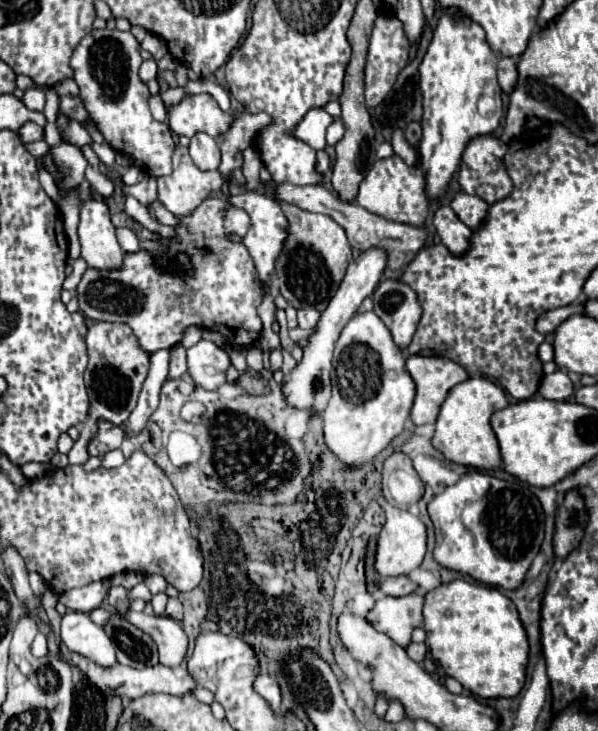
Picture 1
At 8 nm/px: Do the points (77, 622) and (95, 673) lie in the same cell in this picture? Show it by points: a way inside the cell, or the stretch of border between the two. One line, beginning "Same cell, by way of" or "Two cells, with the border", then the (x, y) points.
Two cells, with the border (70, 654), (80, 654), (80, 656), (91, 660), (102, 668), (111, 668), (118, 663)

